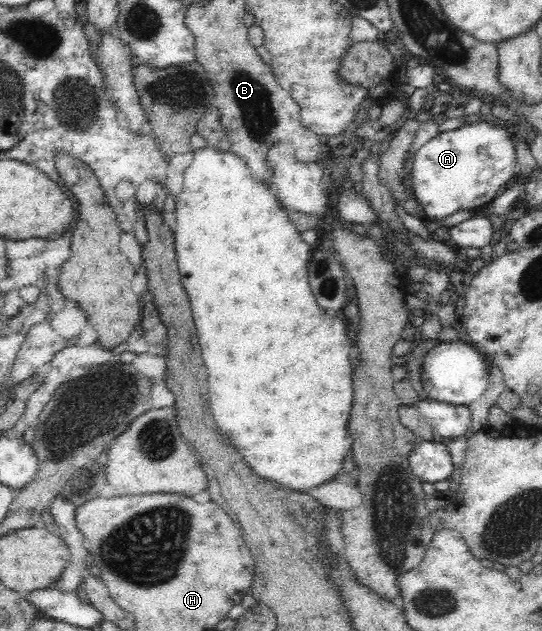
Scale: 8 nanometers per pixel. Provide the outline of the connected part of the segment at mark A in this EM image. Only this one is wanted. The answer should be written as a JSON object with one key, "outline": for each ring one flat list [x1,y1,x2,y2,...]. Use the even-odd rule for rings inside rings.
{"outline":[[486,121,439,131,414,155,409,192,422,204,426,216,441,219,458,210,475,212,516,177,517,148,510,131]]}

